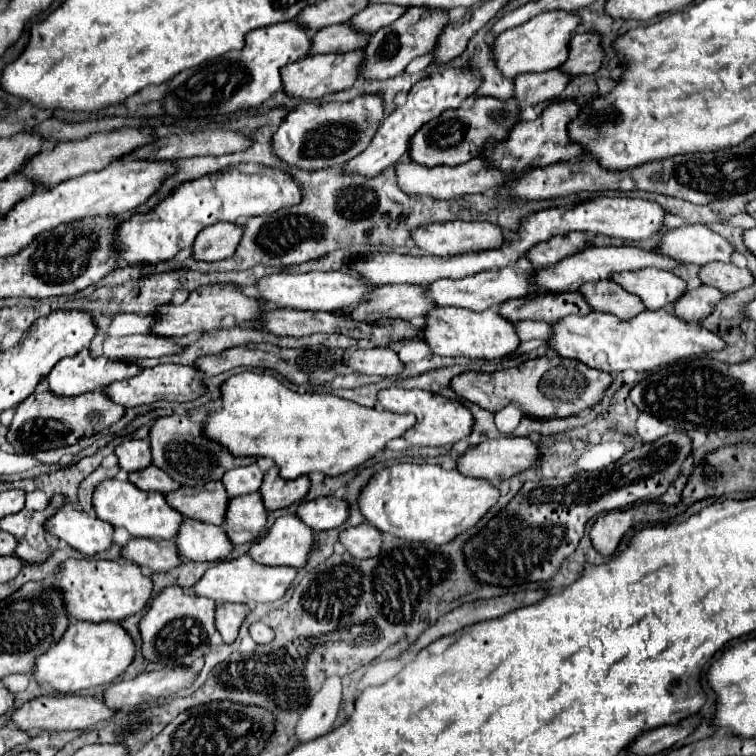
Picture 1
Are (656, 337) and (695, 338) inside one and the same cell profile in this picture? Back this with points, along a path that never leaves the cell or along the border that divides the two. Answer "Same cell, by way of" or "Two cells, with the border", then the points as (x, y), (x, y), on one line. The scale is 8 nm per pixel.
Same cell, by way of (676, 336)

